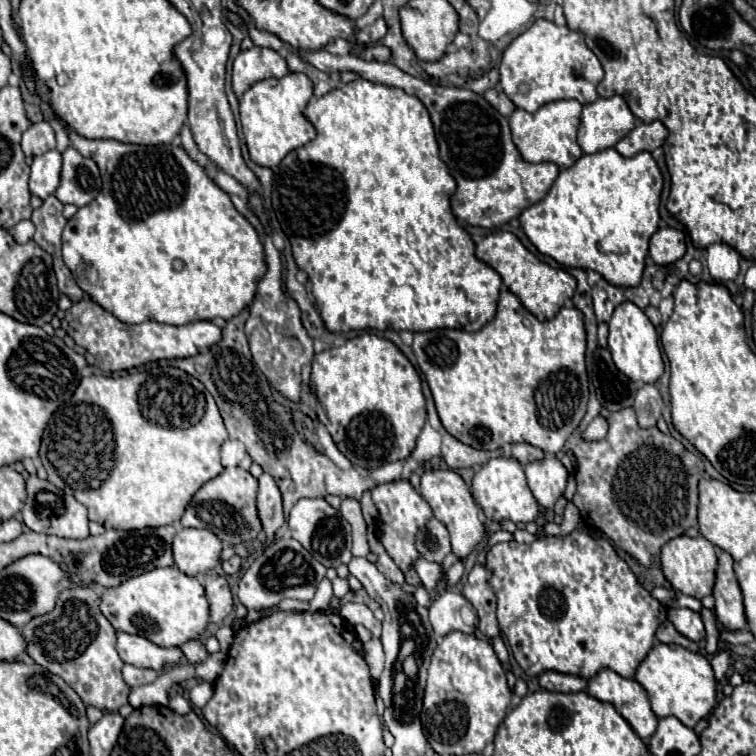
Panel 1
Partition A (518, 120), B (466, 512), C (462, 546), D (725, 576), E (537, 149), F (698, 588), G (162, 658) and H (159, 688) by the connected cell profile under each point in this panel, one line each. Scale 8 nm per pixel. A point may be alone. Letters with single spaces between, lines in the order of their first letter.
A E
B C
D
F
G
H

